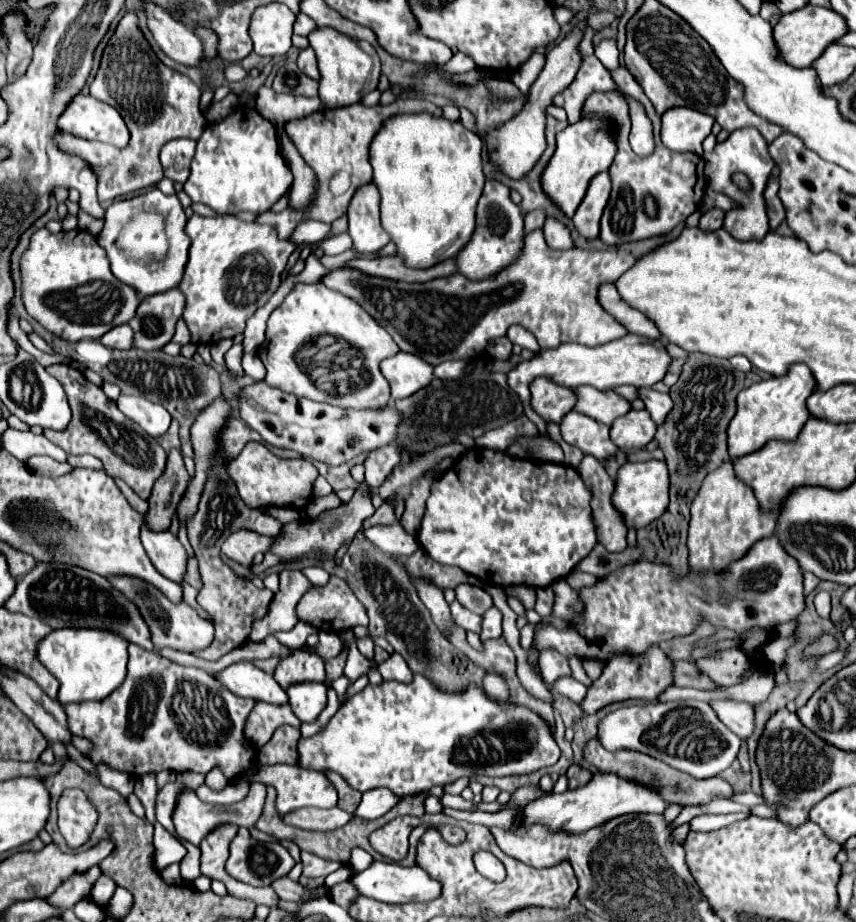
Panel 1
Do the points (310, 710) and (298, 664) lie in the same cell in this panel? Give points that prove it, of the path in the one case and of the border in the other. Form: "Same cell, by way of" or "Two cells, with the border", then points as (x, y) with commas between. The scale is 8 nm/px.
Two cells, with the border (286, 689), (291, 687), (292, 684), (297, 684), (305, 681), (324, 683)

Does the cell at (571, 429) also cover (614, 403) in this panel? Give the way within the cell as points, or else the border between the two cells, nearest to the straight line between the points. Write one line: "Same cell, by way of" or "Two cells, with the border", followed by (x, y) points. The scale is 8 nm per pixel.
Two cells, with the border (573, 410), (584, 413), (586, 416), (594, 417), (594, 420), (611, 426)

